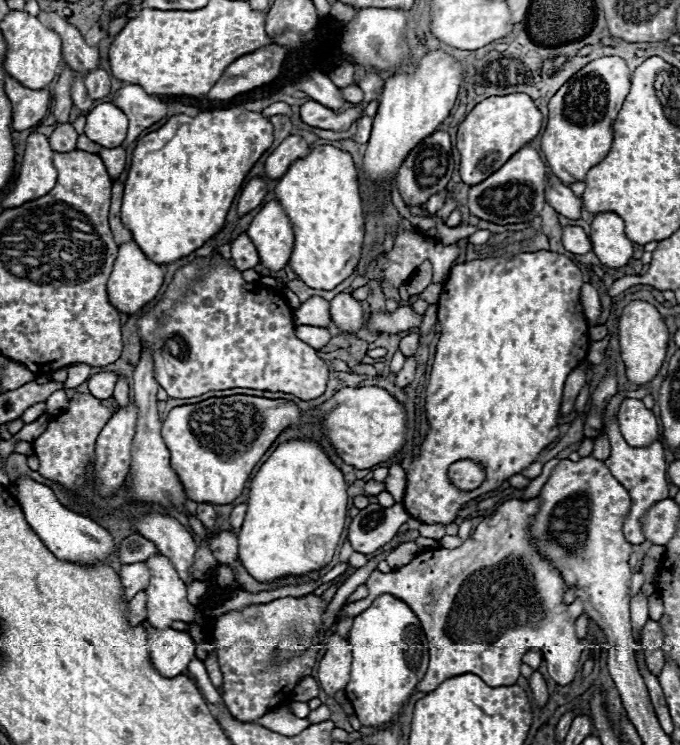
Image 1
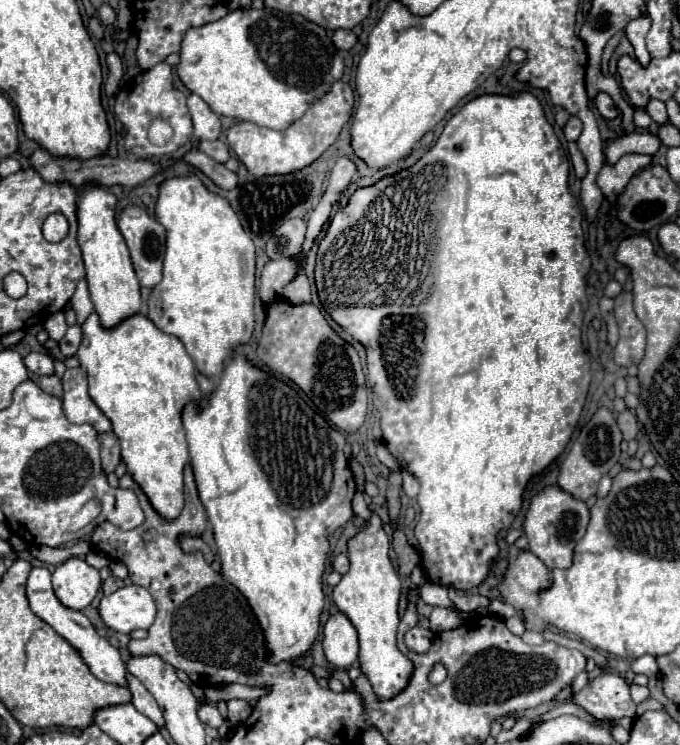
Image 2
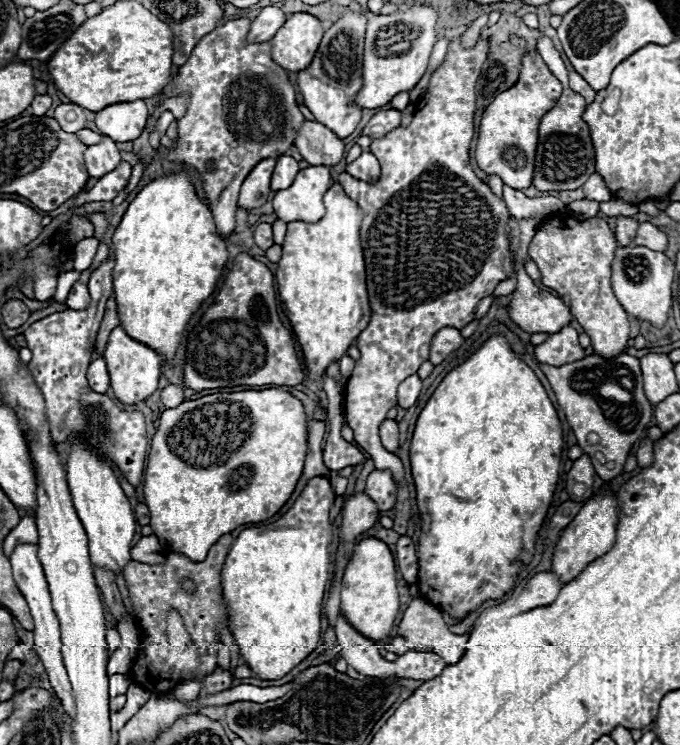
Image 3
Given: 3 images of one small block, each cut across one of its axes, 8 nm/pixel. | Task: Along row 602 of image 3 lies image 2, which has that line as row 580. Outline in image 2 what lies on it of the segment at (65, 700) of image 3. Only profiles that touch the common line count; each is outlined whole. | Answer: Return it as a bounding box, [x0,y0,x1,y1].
[26,568,126,686]

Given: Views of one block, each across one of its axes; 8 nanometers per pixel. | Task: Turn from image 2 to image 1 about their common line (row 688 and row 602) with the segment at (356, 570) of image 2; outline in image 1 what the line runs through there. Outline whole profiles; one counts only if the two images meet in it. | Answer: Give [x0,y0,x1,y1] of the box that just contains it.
[344,594,428,728]

